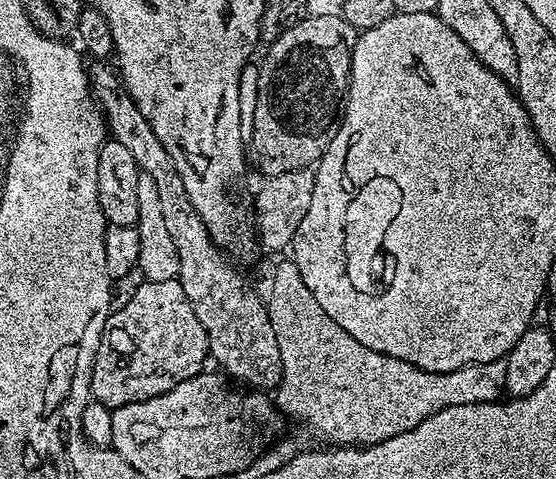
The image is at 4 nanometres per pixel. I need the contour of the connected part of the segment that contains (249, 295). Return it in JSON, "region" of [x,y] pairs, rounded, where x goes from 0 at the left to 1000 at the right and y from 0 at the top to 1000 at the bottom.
{"region":[[[165,123],[156,134],[158,182],[187,244],[192,280],[212,294],[212,303],[227,303],[246,349],[257,363],[277,370],[277,386],[284,386],[299,480],[313,501],[313,520],[320,520],[320,580],[327,612],[335,612],[342,645],[349,645],[356,670],[363,670],[363,687],[371,687],[376,743],[385,758],[388,749],[387,764],[405,785],[419,793],[433,791],[446,800],[439,804],[448,810],[495,810],[504,797],[507,745],[500,733],[500,704],[493,704],[493,678],[486,678],[486,653],[477,626],[460,618],[459,603],[417,551],[423,547],[388,514],[363,453],[356,453],[356,436],[349,436],[349,428],[342,428],[342,411],[335,411],[335,386],[327,386],[313,328],[306,328],[306,319],[299,319],[299,303],[277,286],[270,253],[255,244],[255,228],[248,228],[248,219],[230,198],[214,154],[200,138],[194,142],[194,136],[183,123]]]}

